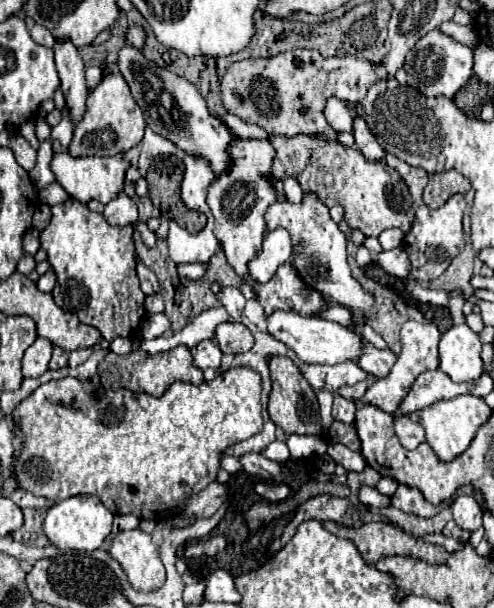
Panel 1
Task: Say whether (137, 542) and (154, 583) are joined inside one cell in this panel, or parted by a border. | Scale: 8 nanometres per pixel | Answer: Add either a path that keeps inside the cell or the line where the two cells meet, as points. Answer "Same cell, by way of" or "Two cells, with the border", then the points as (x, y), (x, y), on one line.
Same cell, by way of (140, 558), (140, 579)

